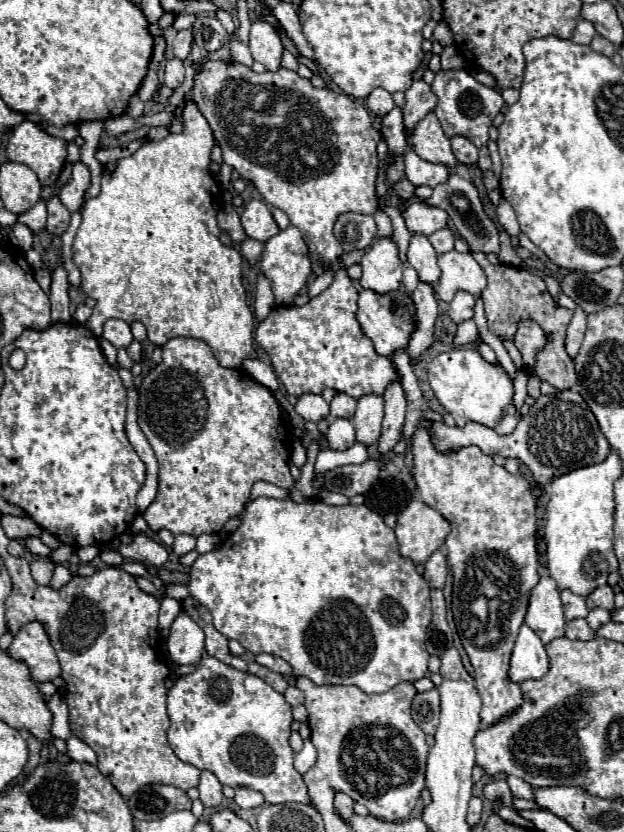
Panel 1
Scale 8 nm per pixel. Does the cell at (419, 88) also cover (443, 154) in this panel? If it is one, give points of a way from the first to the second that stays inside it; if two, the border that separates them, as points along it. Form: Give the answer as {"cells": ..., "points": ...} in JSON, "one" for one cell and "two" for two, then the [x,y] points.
{"cells":"two","points":[[408,133],[411,133],[414,130],[414,127],[416,126],[416,123],[418,123],[418,121],[421,121],[430,111],[434,110]]}

